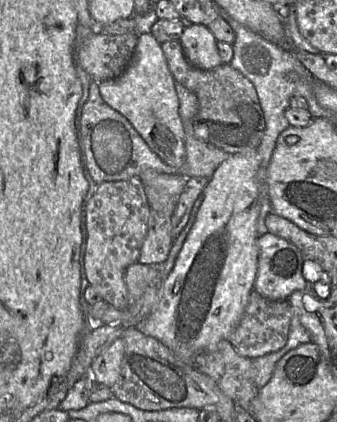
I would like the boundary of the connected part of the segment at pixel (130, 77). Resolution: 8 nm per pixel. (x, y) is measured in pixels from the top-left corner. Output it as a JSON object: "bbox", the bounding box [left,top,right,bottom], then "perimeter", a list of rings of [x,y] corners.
{"bbox":[98,34,186,168],"perimeter":[[[139,34],[134,55],[121,76],[98,83],[104,102],[122,114],[150,149],[166,164],[181,168],[186,159],[185,134],[179,115],[175,80],[161,44],[149,34]]]}

